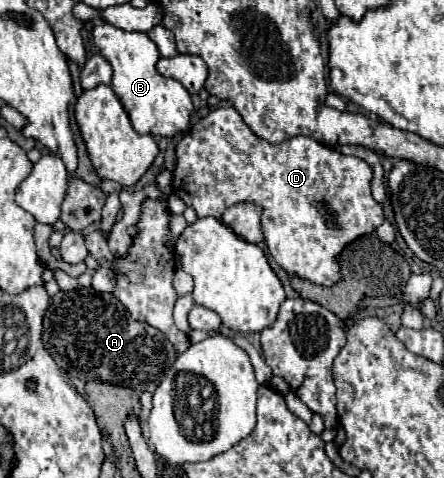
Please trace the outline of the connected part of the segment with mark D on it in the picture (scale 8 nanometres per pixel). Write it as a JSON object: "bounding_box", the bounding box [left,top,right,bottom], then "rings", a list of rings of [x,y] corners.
{"bounding_box":[173,107,383,287],"rings":[[[221,107],[221,109],[215,109],[211,111],[209,115],[205,115],[203,119],[199,119],[191,129],[189,133],[183,135],[183,139],[177,143],[177,165],[175,165],[175,171],[173,171],[173,191],[177,197],[181,197],[187,205],[191,205],[195,211],[197,211],[197,217],[207,217],[207,215],[213,215],[213,217],[221,217],[225,209],[229,209],[231,205],[235,203],[243,203],[243,201],[253,201],[257,205],[263,207],[263,233],[265,233],[265,243],[269,247],[269,253],[273,255],[273,259],[279,263],[279,267],[283,267],[289,275],[295,275],[295,277],[301,277],[301,279],[309,279],[317,285],[323,285],[323,287],[331,287],[335,285],[337,281],[343,279],[343,275],[339,273],[339,255],[341,251],[351,245],[357,237],[361,235],[367,235],[367,233],[373,233],[383,221],[383,207],[373,199],[371,195],[371,179],[373,179],[373,167],[369,163],[365,163],[363,159],[359,157],[347,157],[343,153],[339,153],[337,149],[331,149],[311,137],[305,137],[305,135],[297,135],[297,137],[291,137],[283,143],[269,143],[265,139],[259,139],[243,121],[243,117],[233,109],[233,107]]]}

